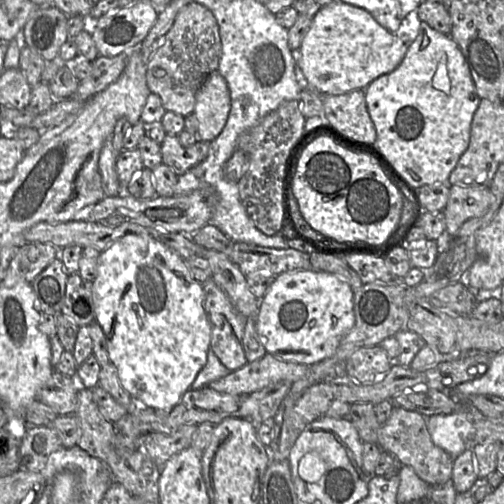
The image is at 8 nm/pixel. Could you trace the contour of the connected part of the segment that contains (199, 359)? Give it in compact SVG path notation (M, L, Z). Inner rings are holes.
M128 233L113 241L101 252L98 259L97 275L92 282L95 321L101 326L106 336L110 362L117 368L122 387L132 396L138 405L150 407L162 412L169 412L178 404L185 392L190 390L198 373L207 362L207 352L210 348L211 340L211 324L204 307L205 293L202 284L193 278L186 260L178 253L167 248L149 235L134 233Z

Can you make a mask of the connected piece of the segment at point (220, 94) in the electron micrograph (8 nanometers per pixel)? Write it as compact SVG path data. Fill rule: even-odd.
M218 70L213 71L196 93L194 114L199 122L198 141L210 143L221 133L230 108L227 82Z

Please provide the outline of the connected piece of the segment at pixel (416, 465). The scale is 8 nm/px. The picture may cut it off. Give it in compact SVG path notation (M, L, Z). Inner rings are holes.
M394 406L389 418L380 425L377 445L391 453L400 464L411 467L429 485L441 485L452 479L454 459L432 442L425 417L420 413Z

